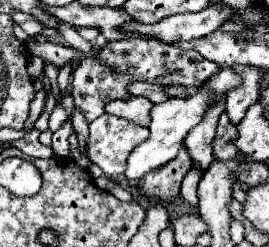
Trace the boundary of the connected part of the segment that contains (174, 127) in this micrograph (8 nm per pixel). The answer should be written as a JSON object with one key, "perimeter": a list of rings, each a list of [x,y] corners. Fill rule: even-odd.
{"perimeter":[[[225,67],[225,69],[221,69],[221,73],[217,73],[215,77],[211,77],[207,81],[207,87],[199,87],[197,93],[193,93],[189,99],[167,99],[159,105],[153,105],[151,123],[149,123],[149,137],[147,137],[147,141],[143,141],[143,145],[137,145],[131,151],[131,155],[127,159],[125,179],[127,181],[139,181],[145,173],[149,173],[157,167],[163,167],[165,163],[175,159],[189,129],[193,129],[203,119],[205,109],[211,105],[211,101],[215,101],[219,95],[225,95],[235,85],[241,85],[241,77],[233,69]]]}

